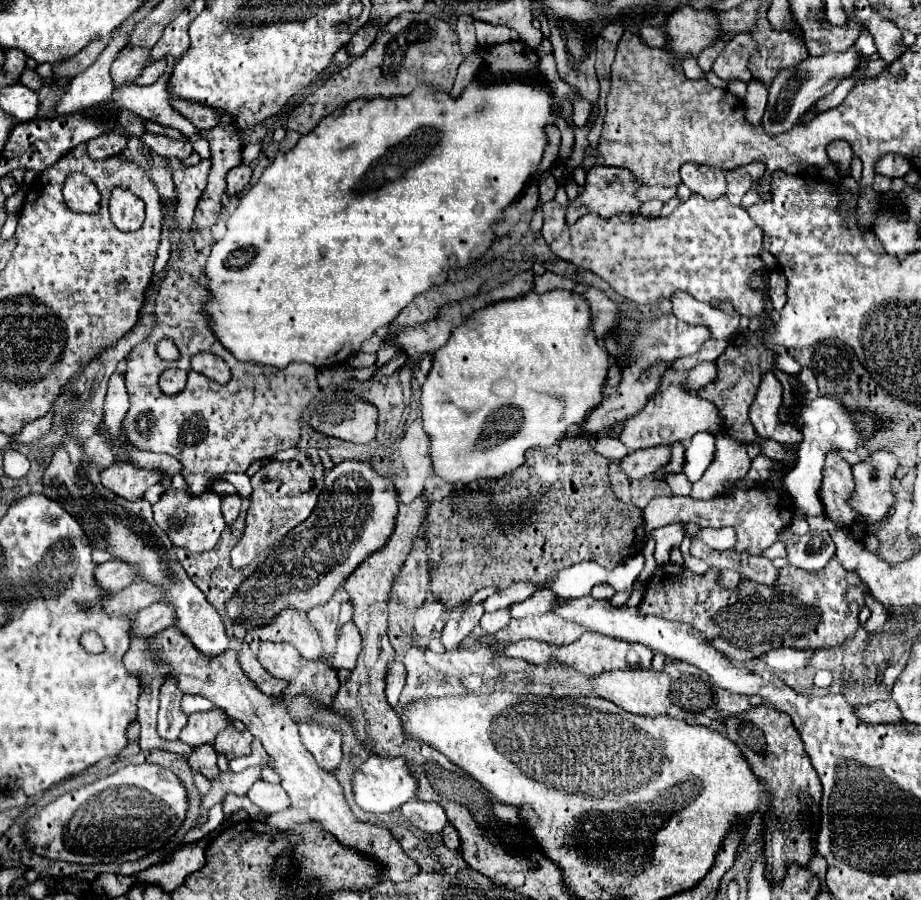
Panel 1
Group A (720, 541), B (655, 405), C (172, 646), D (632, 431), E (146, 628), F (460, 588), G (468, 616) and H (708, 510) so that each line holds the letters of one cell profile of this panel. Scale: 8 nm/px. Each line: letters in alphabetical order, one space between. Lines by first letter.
A
B D
C
E
F
G
H

